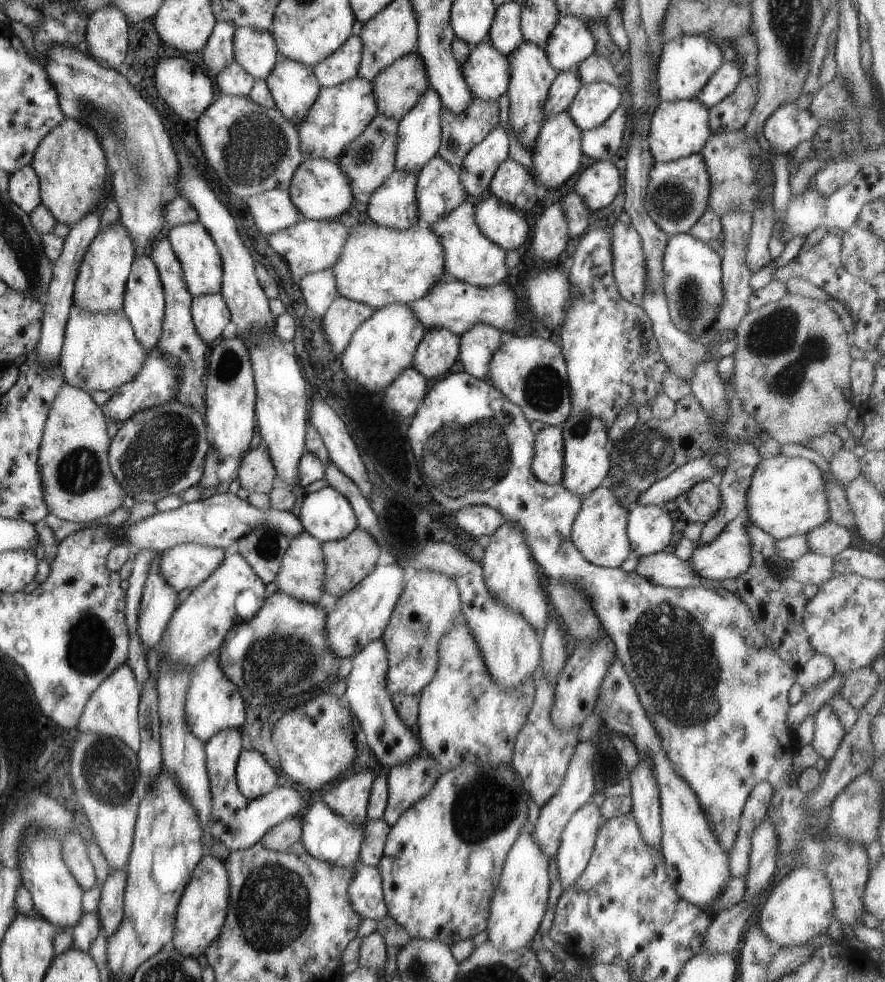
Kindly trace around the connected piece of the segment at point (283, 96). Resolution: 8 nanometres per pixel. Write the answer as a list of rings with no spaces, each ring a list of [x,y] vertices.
[[[279,59],[264,78],[276,109],[294,126],[307,114],[320,86],[312,67],[289,59]]]

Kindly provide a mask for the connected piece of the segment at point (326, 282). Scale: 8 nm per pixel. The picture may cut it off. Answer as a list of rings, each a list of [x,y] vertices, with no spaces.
[[[325,268],[320,271],[312,272],[311,274],[302,276],[296,282],[302,295],[302,298],[305,304],[308,306],[308,309],[316,314],[317,316],[322,316],[325,312],[325,309],[329,306],[329,303],[338,296],[336,291],[336,282],[335,277],[333,276],[332,270]]]

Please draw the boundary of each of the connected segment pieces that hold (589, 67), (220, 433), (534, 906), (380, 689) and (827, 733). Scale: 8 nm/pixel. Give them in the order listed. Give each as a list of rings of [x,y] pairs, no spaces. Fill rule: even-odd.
[[[594,52],[584,58],[575,68],[581,85],[605,81],[607,84],[616,86],[618,77],[622,76],[619,66],[613,66],[608,60],[597,56]]]
[[[235,336],[219,342],[210,352],[204,387],[204,422],[210,446],[222,462],[227,456],[245,452],[255,434],[255,387],[245,343]]]
[[[526,829],[516,836],[507,851],[497,886],[491,895],[487,917],[486,940],[495,948],[516,951],[528,946],[539,928],[541,917],[545,914],[549,890],[547,858]]]
[[[381,638],[373,639],[353,654],[350,661],[351,670],[346,676],[345,696],[342,698],[357,720],[358,729],[364,733],[365,744],[382,766],[391,768],[411,760],[417,756],[422,746],[419,744],[414,729],[405,726],[398,717],[393,708],[390,694],[386,691],[388,662],[384,642]]]
[[[825,703],[814,714],[814,731],[810,745],[823,760],[830,760],[845,731],[830,706]]]

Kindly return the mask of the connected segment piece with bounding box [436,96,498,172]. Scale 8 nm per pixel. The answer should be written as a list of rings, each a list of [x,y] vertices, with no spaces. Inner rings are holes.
[[[473,96],[469,99],[465,110],[459,114],[453,114],[447,107],[442,106],[439,117],[441,140],[436,154],[457,172],[469,150],[479,144],[498,125],[497,110],[497,101],[491,99],[484,101]]]

